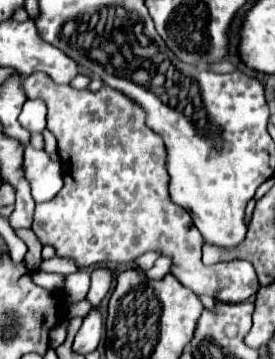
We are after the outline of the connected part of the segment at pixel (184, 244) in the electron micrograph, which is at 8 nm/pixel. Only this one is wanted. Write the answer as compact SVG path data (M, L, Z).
M35 73L35 75L29 75L23 79L23 91L27 95L27 99L35 99L39 97L41 101L45 101L47 105L47 129L57 137L59 141L59 159L63 163L63 189L51 199L51 201L45 201L45 203L39 203L35 207L35 221L33 221L33 233L39 237L39 241L43 245L51 245L55 247L57 251L57 257L65 257L65 259L73 259L77 263L79 269L89 269L93 265L101 265L101 263L133 263L139 255L143 255L145 251L161 251L163 255L169 255L173 257L173 267L171 267L171 273L185 285L189 287L195 295L209 295L221 303L241 303L241 301L247 301L251 299L257 291L259 291L259 281L257 281L257 275L255 275L255 269L251 263L245 263L245 261L229 261L229 263L217 263L217 267L205 267L201 263L201 245L203 245L203 239L197 231L197 227L191 223L191 215L189 211L185 211L183 207L171 203L171 197L169 197L169 175L167 175L167 151L165 151L165 145L163 145L163 139L159 137L159 133L151 131L145 123L145 117L147 113L143 111L143 107L139 107L133 99L129 99L127 95L123 95L121 91L115 91L107 85L103 85L99 91L89 91L89 89L75 89L71 85L57 85L53 83L45 73Z

